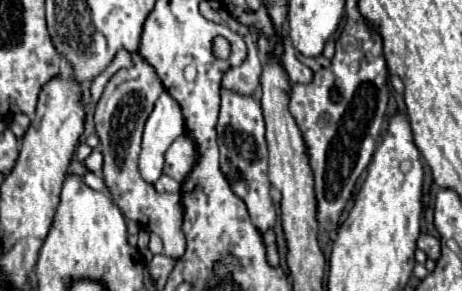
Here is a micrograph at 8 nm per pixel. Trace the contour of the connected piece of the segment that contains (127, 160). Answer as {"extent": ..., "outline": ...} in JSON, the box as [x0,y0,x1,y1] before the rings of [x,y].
{"extent":[95,51,187,259],"outline":[[[135,51],[133,65],[121,69],[113,75],[97,103],[95,111],[95,127],[101,139],[101,151],[105,155],[103,175],[105,185],[115,201],[115,205],[123,211],[125,217],[139,221],[147,231],[157,233],[163,239],[165,255],[173,259],[181,259],[187,249],[187,239],[183,233],[183,215],[185,207],[181,205],[181,193],[159,193],[151,183],[147,183],[137,167],[139,151],[141,151],[141,135],[145,121],[149,119],[159,95],[165,91],[161,79],[155,69]]]}

